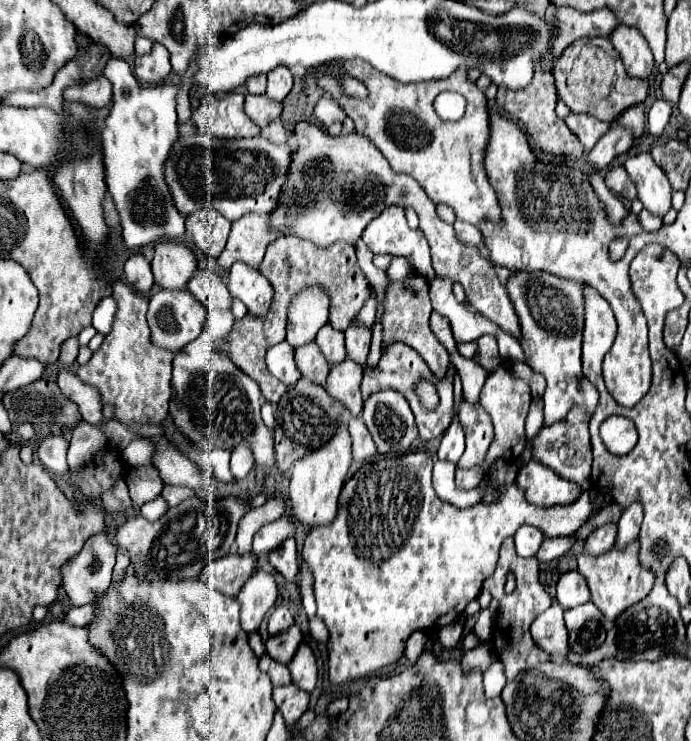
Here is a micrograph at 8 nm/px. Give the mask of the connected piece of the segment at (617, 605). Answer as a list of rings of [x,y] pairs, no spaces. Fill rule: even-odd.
[[[635,541],[623,551],[611,549],[605,555],[599,555],[599,557],[591,557],[591,555],[585,555],[585,553],[581,553],[577,557],[579,573],[585,577],[589,589],[591,589],[591,601],[597,605],[597,609],[609,621],[615,621],[627,607],[635,605],[639,599],[643,599],[653,587],[655,575],[651,575],[651,571],[641,567],[641,563],[637,559],[637,549],[639,549],[639,543]]]

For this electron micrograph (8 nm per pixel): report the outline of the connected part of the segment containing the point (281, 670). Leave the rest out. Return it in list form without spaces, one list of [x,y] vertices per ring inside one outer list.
[[[263,653],[263,655],[261,655],[259,667],[271,675],[271,683],[273,683],[275,687],[281,687],[281,685],[291,683],[291,675],[289,675],[287,665],[283,665],[283,663],[279,663],[279,661],[271,659],[267,653]]]

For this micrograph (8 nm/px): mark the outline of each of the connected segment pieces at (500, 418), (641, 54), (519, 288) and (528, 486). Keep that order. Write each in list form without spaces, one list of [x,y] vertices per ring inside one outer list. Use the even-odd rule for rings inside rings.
[[[507,365],[495,369],[493,373],[489,373],[483,391],[481,391],[481,405],[485,407],[485,411],[493,417],[493,429],[495,429],[495,437],[491,443],[491,449],[487,453],[487,461],[485,461],[485,469],[489,469],[489,465],[497,459],[497,457],[505,457],[511,459],[513,457],[513,449],[517,447],[517,457],[525,447],[525,417],[527,417],[527,409],[531,403],[531,391],[529,385],[525,381],[521,381],[519,377],[515,377]]]
[[[619,25],[611,33],[609,39],[611,39],[613,47],[619,51],[627,75],[643,77],[643,79],[647,79],[651,75],[653,65],[655,65],[653,53],[651,53],[651,49],[649,49],[649,45],[639,29]]]
[[[511,271],[505,287],[519,317],[521,347],[525,351],[525,359],[547,381],[543,395],[545,426],[563,421],[573,407],[581,407],[593,415],[599,403],[599,391],[581,373],[581,287],[575,285],[575,281],[567,281],[545,271]]]
[[[535,461],[521,467],[515,483],[525,493],[525,499],[537,507],[567,505],[581,495],[581,487],[577,483],[557,477],[549,467]]]

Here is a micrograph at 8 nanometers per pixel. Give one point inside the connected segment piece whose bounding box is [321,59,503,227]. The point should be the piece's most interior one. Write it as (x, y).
(446, 158)

